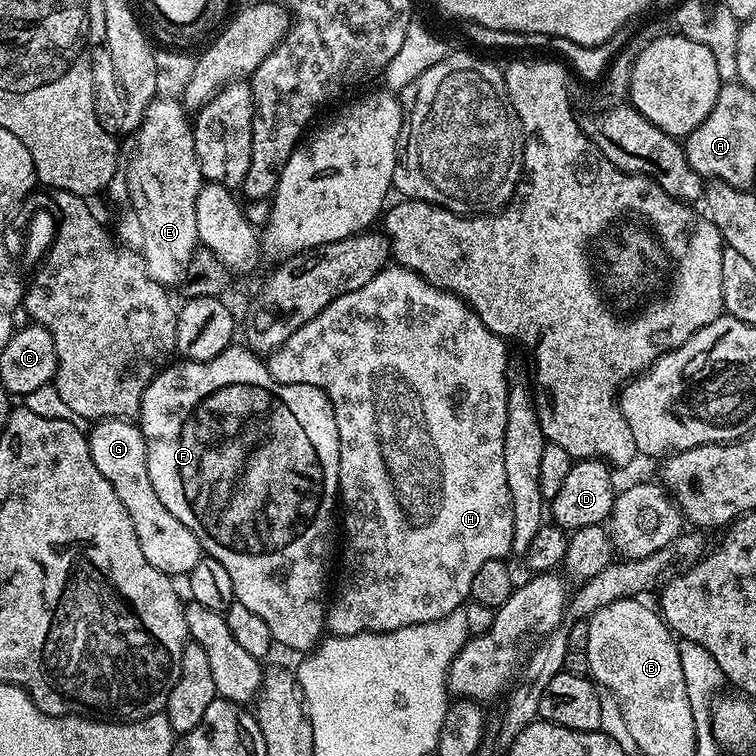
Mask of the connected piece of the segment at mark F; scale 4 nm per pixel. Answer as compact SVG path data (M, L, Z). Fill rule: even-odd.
M247 346L227 348L226 350L222 350L222 354L218 354L218 358L210 358L206 362L184 360L183 362L179 362L180 364L176 363L172 362L165 366L162 371L156 373L156 377L152 379L150 386L146 386L146 394L142 394L142 406L140 407L140 415L138 417L140 432L144 436L146 450L148 451L148 473L150 474L150 482L154 486L154 494L158 494L158 498L162 498L162 506L166 506L166 510L170 510L170 514L174 514L174 518L178 518L178 522L182 522L182 526L186 526L194 534L194 538L198 538L201 549L207 555L213 556L218 562L222 562L222 566L226 566L226 574L230 574L232 595L235 603L254 610L254 614L258 614L258 618L262 618L262 622L266 622L266 626L270 626L270 634L273 641L279 647L281 644L284 648L293 648L294 651L300 652L299 654L307 654L321 643L322 637L326 632L324 563L328 560L328 539L332 536L332 511L338 508L338 493L340 491L340 439L338 438L338 422L334 418L334 410L332 409L330 398L321 388L315 388L309 384L283 384L282 382L278 382L270 374L267 363Z

